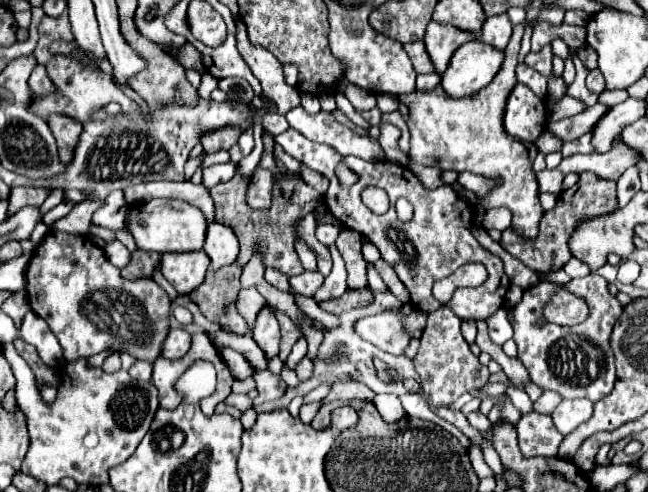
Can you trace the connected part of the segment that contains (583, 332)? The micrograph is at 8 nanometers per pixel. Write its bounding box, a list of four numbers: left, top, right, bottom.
[511,273,623,401]

